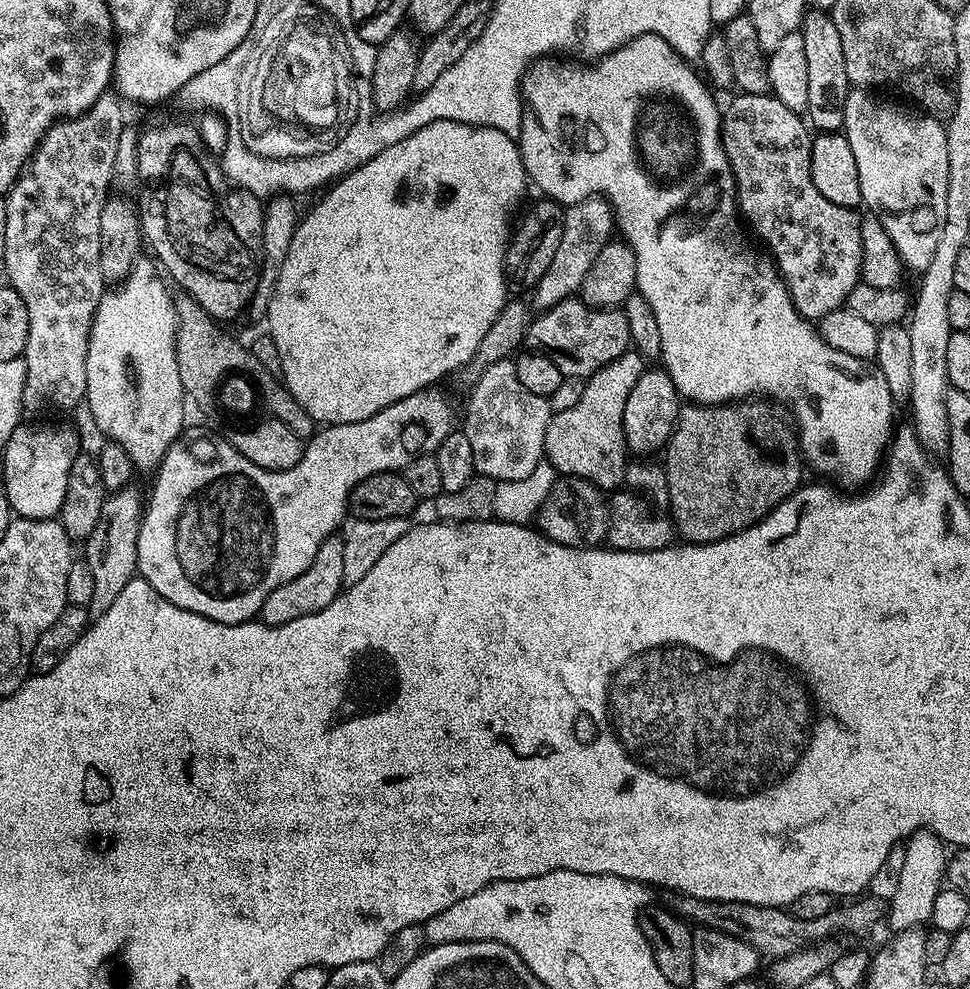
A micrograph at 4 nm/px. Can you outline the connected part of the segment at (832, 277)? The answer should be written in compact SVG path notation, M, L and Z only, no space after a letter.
M746 92L743 94L736 94L736 97L729 102L728 109L726 107L723 109L722 119L720 121L720 135L724 142L724 149L728 155L728 166L732 170L732 180L734 181L736 202L739 211L742 213L746 224L746 219L748 219L749 226L760 235L761 242L769 248L767 251L770 253L771 259L774 261L776 267L780 269L780 275L784 278L784 285L788 287L788 292L792 295L794 306L799 310L801 316L803 316L805 320L818 322L826 314L830 314L834 310L845 307L848 302L850 290L854 290L854 286L861 283L861 217L857 215L853 209L834 206L834 202L830 202L827 198L822 198L822 194L818 194L818 186L814 186L812 175L810 174L810 150L812 149L813 133L810 131L805 117L801 115L801 113L790 110L790 106L782 106L782 102L778 102L778 98L774 95L765 94L764 92Z

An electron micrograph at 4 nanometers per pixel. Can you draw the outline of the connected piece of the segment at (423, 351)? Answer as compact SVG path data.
M435 120L422 126L422 130L414 135L402 138L389 148L383 148L377 156L347 176L339 177L327 189L329 192L309 210L308 216L306 212L296 225L294 238L280 266L276 286L272 289L272 300L268 303L266 325L272 331L269 332L270 338L278 350L278 372L282 383L308 411L313 421L324 426L362 422L378 414L378 410L402 398L413 396L421 388L435 385L440 382L436 380L442 379L447 372L455 373L472 361L473 354L478 350L478 342L482 342L486 330L494 326L510 296L504 274L504 255L512 235L516 207L524 196L524 184L526 185L526 177L520 145L513 137L502 130L477 128L475 124Z

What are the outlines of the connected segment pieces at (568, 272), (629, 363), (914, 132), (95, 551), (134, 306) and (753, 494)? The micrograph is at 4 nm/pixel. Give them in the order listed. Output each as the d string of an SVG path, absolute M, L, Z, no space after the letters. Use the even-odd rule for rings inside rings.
M591 196L577 204L569 204L563 209L562 239L558 241L558 251L554 253L546 274L536 284L535 307L540 310L553 308L558 302L575 297L580 291L590 266L594 266L594 258L602 254L602 246L613 239L616 228L616 215L612 206L602 196Z
M635 350L623 352L617 360L602 366L602 370L585 379L582 398L570 410L562 410L553 415L552 421L546 426L544 455L547 463L551 464L561 477L577 476L589 480L592 485L601 490L616 490L624 484L624 469L630 460L630 453L624 443L626 398L630 398L630 390L634 390L634 382L642 378L645 367L645 357L639 352Z
M856 86L848 93L846 118L842 129L844 137L850 142L850 150L854 150L854 162L858 162L858 182L862 186L862 201L865 205L869 204L873 208L869 208L873 213L878 214L879 222L886 230L886 234L890 234L890 238L894 242L896 252L899 254L905 269L912 270L912 268L917 268L917 270L923 270L930 266L930 258L934 254L934 249L938 247L938 238L942 238L942 226L946 226L946 190L948 189L946 141L948 130L937 117L927 114L911 116L910 113L903 112L896 104L883 104L872 92L875 91L869 90L864 86Z
M132 487L117 488L105 499L102 514L98 518L98 526L94 526L94 530L83 545L83 548L85 547L83 559L94 574L95 603L100 606L112 604L122 586L126 586L137 571L142 503L140 504L139 490Z
M137 263L117 287L121 287L117 292L108 290L101 296L86 354L86 407L94 416L94 422L136 462L163 460L168 448L181 435L180 423L184 420L186 403L176 362L176 307L163 282L156 277L157 265L152 264Z
M688 402L681 407L672 436L662 452L666 495L672 507L670 519L681 541L713 544L738 534L766 519L790 493L801 487L802 453L798 436L793 425L780 417L779 411L781 409L772 402Z

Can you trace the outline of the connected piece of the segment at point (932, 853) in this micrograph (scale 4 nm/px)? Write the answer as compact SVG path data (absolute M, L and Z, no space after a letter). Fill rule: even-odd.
M921 830L909 836L903 848L904 857L900 860L900 873L896 876L896 889L892 892L892 904L890 900L886 908L886 925L888 924L889 928L887 931L892 934L919 928L931 921L934 900L946 884L950 859L950 852L944 841L927 830Z

